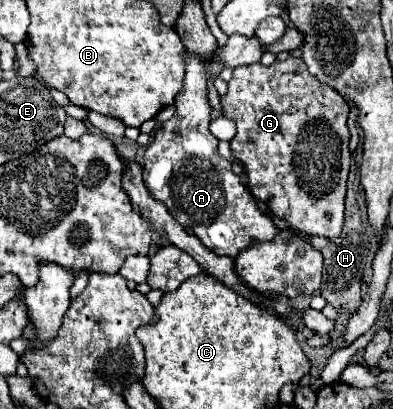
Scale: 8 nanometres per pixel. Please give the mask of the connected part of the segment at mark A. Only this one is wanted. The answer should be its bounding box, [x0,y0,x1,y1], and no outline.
[144,36,280,258]

